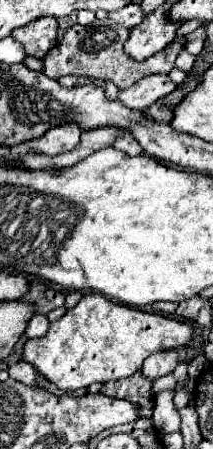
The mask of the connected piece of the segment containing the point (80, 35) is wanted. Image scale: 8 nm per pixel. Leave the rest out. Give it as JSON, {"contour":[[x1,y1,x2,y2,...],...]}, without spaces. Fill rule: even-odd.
{"contour":[[95,19,91,25,71,25,69,29,65,29,63,39,51,51,47,51,47,55,41,59,43,73,51,79,59,79,63,75,87,75,87,77,93,77,103,83,113,81,119,87,119,91,123,91,123,89,129,89,133,83,137,83,143,77,167,75,175,67,175,57,185,43,185,39,183,39,181,43,169,45,163,51,155,53,153,57,149,57,141,63,133,63,131,59,127,59,123,55,123,45,125,45,127,37,129,37,129,29,111,19,103,19,103,21]]}

